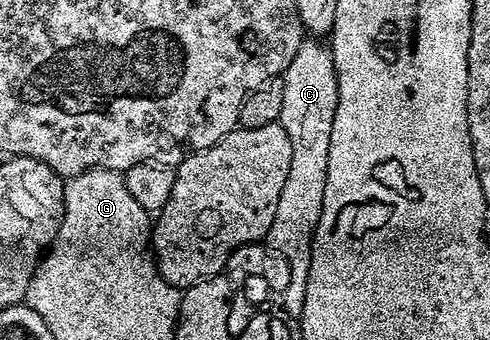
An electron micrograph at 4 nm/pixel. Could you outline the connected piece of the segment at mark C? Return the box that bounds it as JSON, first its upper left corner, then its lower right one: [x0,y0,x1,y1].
[266,40,337,319]

